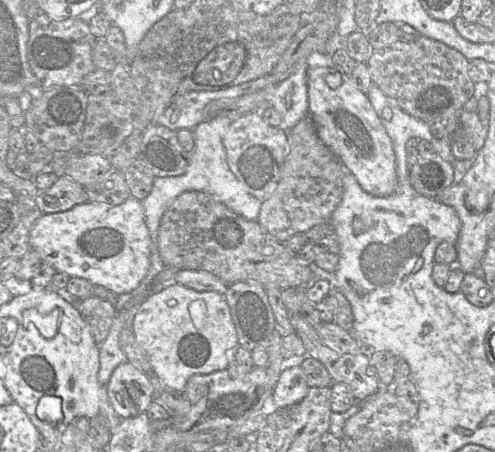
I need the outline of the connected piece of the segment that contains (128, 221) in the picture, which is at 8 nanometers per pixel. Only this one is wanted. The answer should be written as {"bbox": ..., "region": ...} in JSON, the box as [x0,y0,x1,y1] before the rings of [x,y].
{"bbox":[29,196,151,295],"region":[[[133,196],[119,205],[83,202],[64,212],[42,214],[30,230],[29,244],[56,272],[87,279],[116,295],[134,292],[150,265],[151,238],[144,207]]]}

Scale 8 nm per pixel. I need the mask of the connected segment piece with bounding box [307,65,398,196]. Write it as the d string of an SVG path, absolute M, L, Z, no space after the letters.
M329 65L309 68L307 86L309 114L323 144L352 172L365 192L386 196L395 191L398 179L392 141L367 93L355 86L351 76Z

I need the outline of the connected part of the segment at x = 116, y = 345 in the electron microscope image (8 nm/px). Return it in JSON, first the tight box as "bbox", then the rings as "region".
{"bbox":[98,310,127,386],"region":[[[119,310],[114,316],[113,325],[107,338],[99,344],[99,371],[98,382],[100,386],[106,386],[113,370],[122,362],[126,361],[120,347],[120,335],[127,327],[127,311]]]}

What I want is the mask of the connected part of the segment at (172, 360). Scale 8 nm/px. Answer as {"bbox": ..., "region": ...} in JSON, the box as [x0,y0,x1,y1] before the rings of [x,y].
{"bbox":[131,282,239,393],"region":[[[176,282],[152,291],[139,305],[131,330],[138,345],[148,356],[159,380],[172,392],[181,393],[188,379],[228,368],[230,353],[239,346],[237,332],[224,295],[216,291],[198,292]]]}

